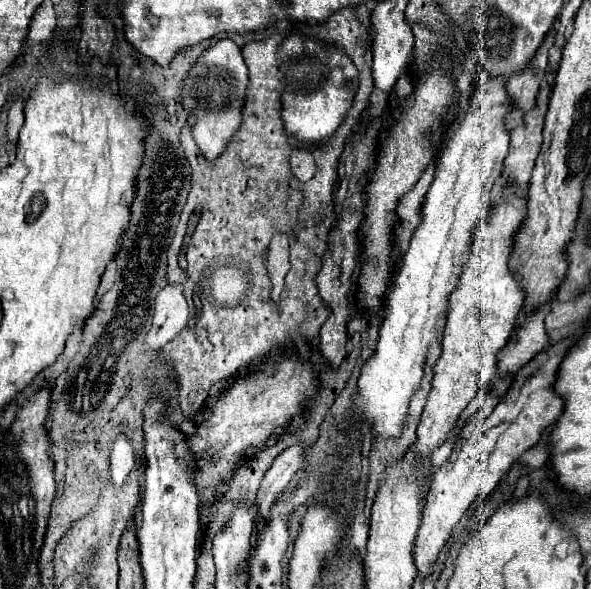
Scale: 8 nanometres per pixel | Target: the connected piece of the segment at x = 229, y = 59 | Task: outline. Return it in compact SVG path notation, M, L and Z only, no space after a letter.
M224 38L202 52L202 56L190 66L186 78L182 80L180 100L184 110L194 118L192 136L200 148L206 162L214 162L226 146L232 142L234 134L242 124L242 110L246 104L248 90L248 66L234 40Z

